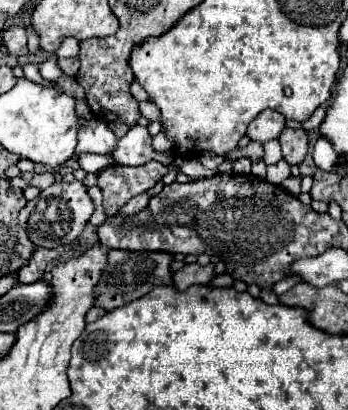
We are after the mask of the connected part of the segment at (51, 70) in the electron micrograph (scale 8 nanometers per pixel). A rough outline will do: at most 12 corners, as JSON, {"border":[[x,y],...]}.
{"border":[[57,56],[39,64],[45,80],[53,82],[65,76]]}

